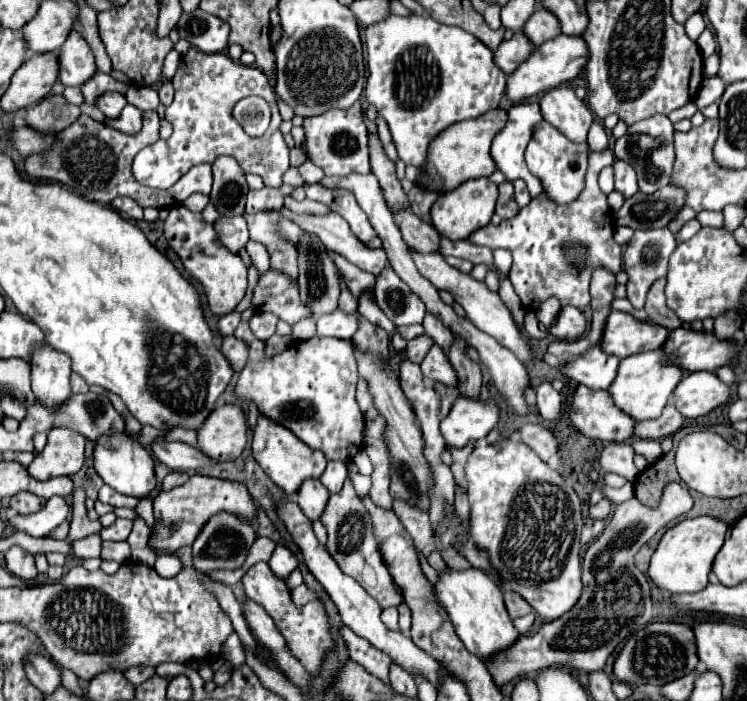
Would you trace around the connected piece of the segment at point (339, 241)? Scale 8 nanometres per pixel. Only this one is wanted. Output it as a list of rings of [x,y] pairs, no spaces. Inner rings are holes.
[[[339,214],[329,216],[301,216],[293,220],[309,234],[315,234],[327,248],[343,254],[349,262],[359,266],[361,270],[367,270],[375,276],[381,274],[381,270],[389,264],[389,258],[383,248],[369,248],[365,242],[361,242],[353,232],[349,230],[349,224]]]

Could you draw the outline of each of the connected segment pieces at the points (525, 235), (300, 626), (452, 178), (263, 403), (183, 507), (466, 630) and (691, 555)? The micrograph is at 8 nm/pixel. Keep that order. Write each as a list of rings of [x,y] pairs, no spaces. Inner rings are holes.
[[[591,152],[587,182],[581,196],[565,206],[549,202],[545,194],[533,198],[529,206],[521,208],[517,216],[503,220],[499,226],[487,224],[475,230],[467,242],[477,246],[509,248],[513,254],[513,266],[509,270],[509,280],[521,298],[521,304],[529,310],[539,308],[549,298],[557,298],[561,304],[571,304],[579,310],[589,306],[589,282],[597,268],[605,268],[613,274],[621,272],[621,246],[613,240],[613,218],[609,212],[607,196],[597,184],[597,176],[605,166],[613,164],[613,152]]]
[[[257,562],[255,566],[251,566],[247,570],[247,574],[243,576],[243,586],[245,586],[247,596],[253,602],[259,602],[269,612],[269,616],[275,620],[275,624],[277,624],[279,632],[283,634],[283,638],[285,638],[287,648],[291,650],[291,654],[309,672],[315,672],[319,668],[319,664],[321,664],[323,654],[333,646],[333,638],[329,634],[329,622],[327,622],[325,608],[319,602],[307,602],[303,608],[297,608],[291,602],[291,594],[287,590],[285,582],[273,576],[273,572],[271,572],[271,568],[269,568],[267,562]]]
[[[495,108],[485,114],[485,118],[475,118],[475,120],[465,120],[457,122],[457,126],[449,126],[445,134],[439,134],[435,142],[429,146],[429,166],[423,168],[425,172],[425,182],[431,190],[445,192],[455,190],[459,184],[471,180],[471,178],[487,178],[495,172],[495,164],[491,158],[491,142],[503,130],[507,122],[507,110]]]
[[[240,322],[234,332],[249,346],[249,360],[239,374],[233,394],[245,404],[255,404],[257,412],[287,430],[313,450],[323,450],[329,460],[351,462],[361,450],[363,412],[355,400],[357,364],[349,340],[313,336],[291,344],[277,356],[265,356],[265,343],[255,338],[249,322]]]
[[[195,474],[183,486],[173,488],[169,492],[161,492],[153,500],[155,528],[149,536],[149,548],[153,548],[153,552],[157,554],[157,562],[155,562],[157,574],[161,574],[163,578],[173,578],[175,574],[179,574],[183,562],[175,552],[183,546],[191,546],[195,538],[201,534],[203,526],[211,520],[211,516],[219,512],[233,514],[245,522],[253,522],[257,518],[257,506],[251,494],[247,492],[247,486],[241,482]]]
[[[471,568],[465,572],[449,570],[447,574],[441,574],[439,584],[435,584],[435,592],[441,604],[445,606],[457,636],[463,640],[469,654],[477,656],[479,660],[489,662],[499,652],[505,652],[519,640],[519,632],[505,610],[499,584],[491,576],[483,574],[483,570],[479,568]]]
[[[697,516],[687,518],[679,522],[677,526],[669,528],[665,536],[661,538],[649,566],[649,578],[655,580],[655,584],[663,590],[669,590],[673,594],[683,592],[699,592],[707,586],[707,576],[711,572],[713,560],[717,552],[721,550],[725,542],[725,534],[729,530],[729,524],[715,516]]]

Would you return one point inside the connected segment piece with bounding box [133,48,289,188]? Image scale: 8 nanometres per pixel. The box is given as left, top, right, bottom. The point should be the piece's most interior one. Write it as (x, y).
(207, 86)

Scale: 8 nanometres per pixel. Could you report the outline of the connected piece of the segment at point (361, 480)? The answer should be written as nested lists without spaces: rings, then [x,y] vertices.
[[[349,472],[349,480],[353,482],[353,488],[355,492],[361,496],[361,494],[367,494],[369,492],[369,486],[371,486],[371,478],[369,476],[363,476],[359,472]]]

